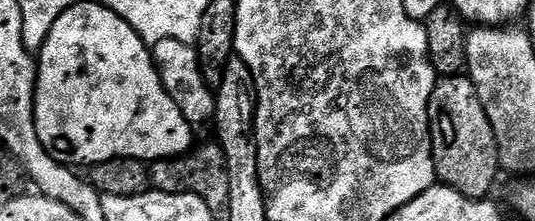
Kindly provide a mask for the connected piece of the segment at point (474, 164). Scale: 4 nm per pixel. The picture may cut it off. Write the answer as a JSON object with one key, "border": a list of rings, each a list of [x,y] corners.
{"border":[[[443,77],[438,80],[437,87],[440,92],[451,91],[440,103],[438,100],[431,124],[431,148],[438,182],[444,187],[453,188],[467,199],[487,199],[490,191],[495,187],[495,178],[501,175],[498,145],[494,139],[493,127],[489,123],[489,118],[485,115],[481,101],[478,100],[469,78]]]}

